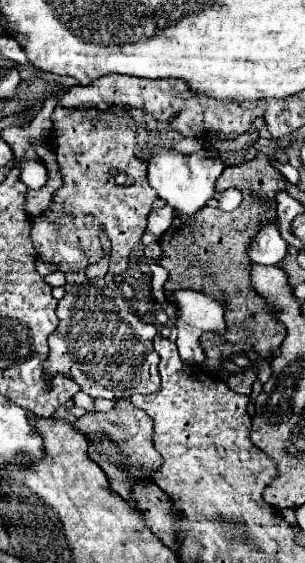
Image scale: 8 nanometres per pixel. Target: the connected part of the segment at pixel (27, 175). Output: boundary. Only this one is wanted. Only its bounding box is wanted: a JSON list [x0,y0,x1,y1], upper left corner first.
[20,160,48,190]

